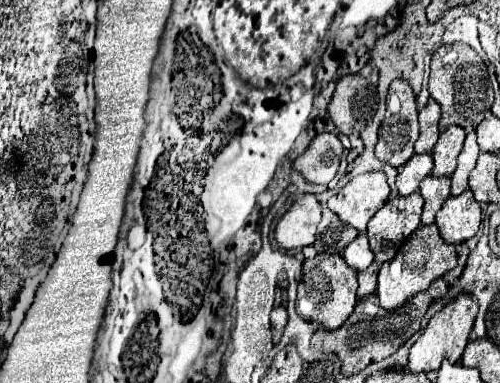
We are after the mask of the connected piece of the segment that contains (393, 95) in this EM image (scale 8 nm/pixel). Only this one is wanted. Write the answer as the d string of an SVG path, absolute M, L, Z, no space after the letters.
M395 79L389 85L387 113L385 113L385 119L379 127L379 139L377 139L377 145L375 145L375 155L383 163L389 163L393 167L403 167L413 155L413 143L415 143L417 137L419 137L419 125L417 125L415 93L405 79Z

